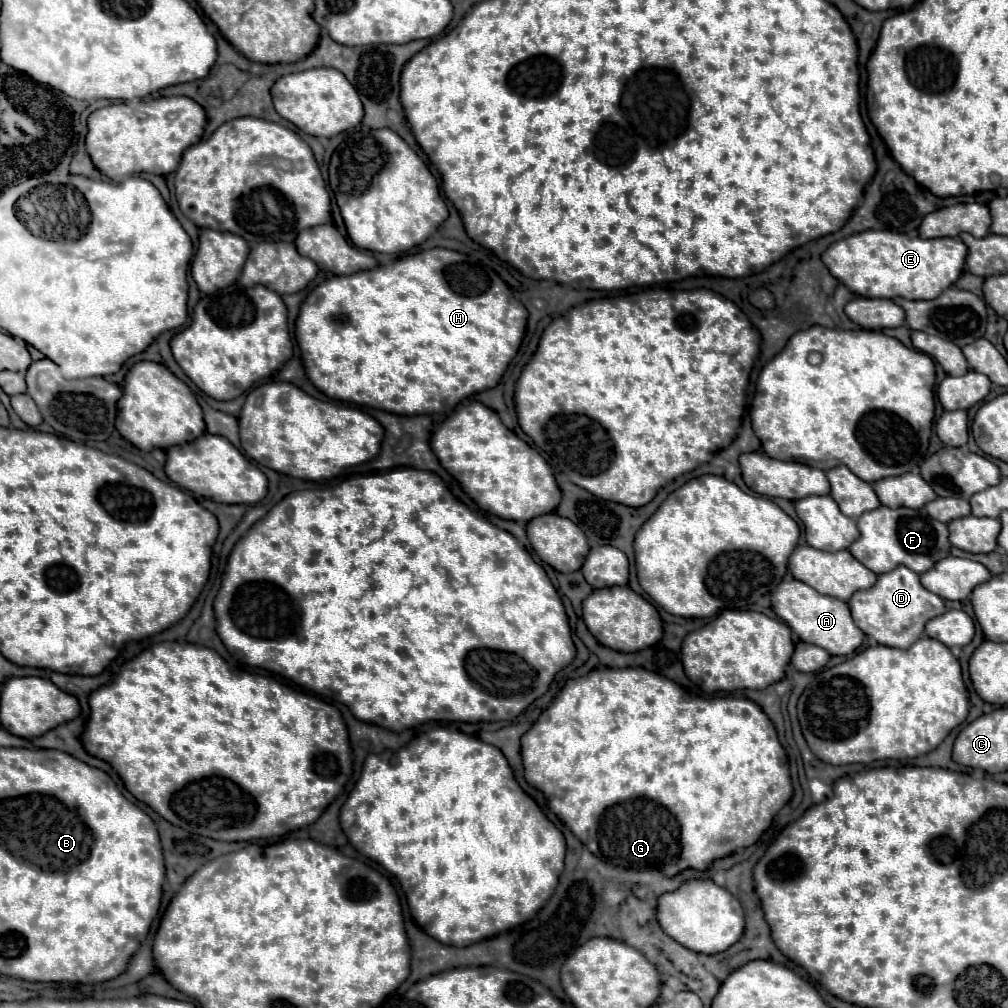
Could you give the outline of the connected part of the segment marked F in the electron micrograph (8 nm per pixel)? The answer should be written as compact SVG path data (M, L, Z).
M880 506L858 518L858 530L860 538L852 542L848 550L858 562L864 562L864 566L868 566L876 574L890 572L896 566L906 566L922 574L930 570L940 558L950 556L948 526L944 522L936 522L924 510L892 510L888 506Z

